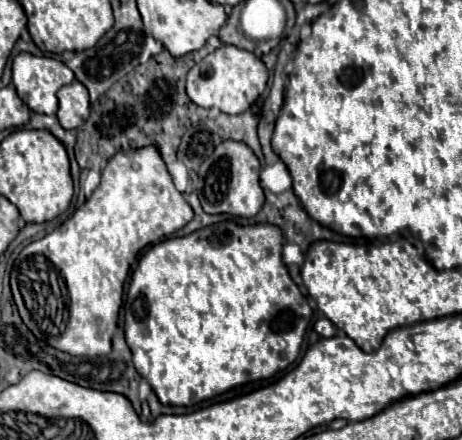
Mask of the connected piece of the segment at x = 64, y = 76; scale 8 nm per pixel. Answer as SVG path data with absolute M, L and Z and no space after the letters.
M20 53L12 63L12 83L22 101L36 113L54 115L58 111L56 93L72 81L74 73L52 57Z

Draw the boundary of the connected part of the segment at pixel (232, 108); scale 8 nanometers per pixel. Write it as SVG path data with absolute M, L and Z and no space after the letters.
M222 45L220 49L208 53L202 61L198 61L186 79L186 93L192 103L198 107L210 109L216 107L222 113L238 115L252 107L252 103L264 93L268 81L268 69L264 63L250 51L238 49L234 45Z

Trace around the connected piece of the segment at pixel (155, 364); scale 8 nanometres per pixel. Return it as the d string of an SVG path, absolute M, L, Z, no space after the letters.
M226 221L226 227L212 227L202 229L186 237L172 237L164 239L156 245L152 245L138 261L136 271L132 273L132 283L128 287L126 303L124 303L124 337L132 351L132 363L136 371L150 383L154 393L158 395L162 405L178 405L178 407L190 407L208 399L214 399L218 395L224 395L236 387L244 387L248 383L264 381L274 377L276 373L290 367L298 353L304 339L304 333L312 321L312 307L308 305L306 297L300 293L300 289L294 285L294 281L288 275L288 269L282 263L282 245L284 237L282 231L274 225L236 225L232 221Z

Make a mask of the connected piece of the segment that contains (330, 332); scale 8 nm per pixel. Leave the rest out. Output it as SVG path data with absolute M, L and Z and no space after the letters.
M326 317L318 319L318 321L314 323L314 329L316 329L316 333L322 335L322 337L334 337L334 335L336 335L336 327L334 327L334 323L332 323L330 319L326 319Z

